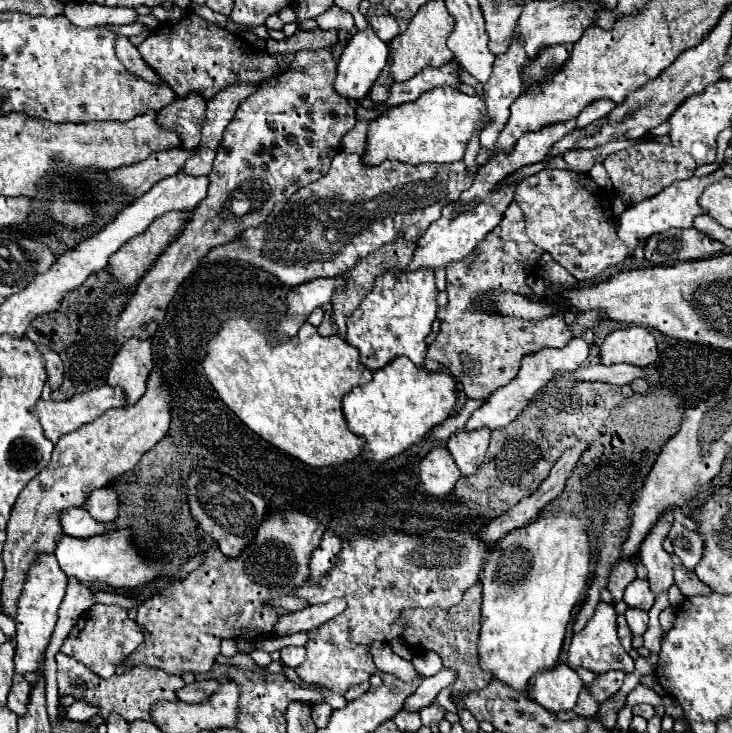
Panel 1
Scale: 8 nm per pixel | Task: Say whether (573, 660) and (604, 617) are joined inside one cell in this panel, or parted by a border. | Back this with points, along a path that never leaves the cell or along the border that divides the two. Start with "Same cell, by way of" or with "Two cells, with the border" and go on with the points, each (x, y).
Same cell, by way of (589, 639)

